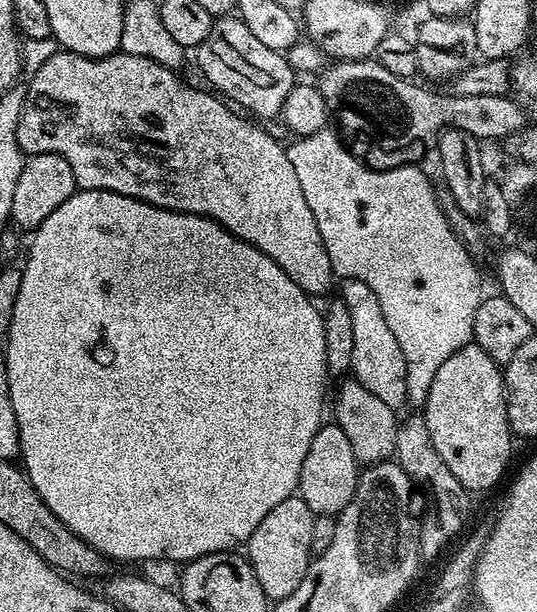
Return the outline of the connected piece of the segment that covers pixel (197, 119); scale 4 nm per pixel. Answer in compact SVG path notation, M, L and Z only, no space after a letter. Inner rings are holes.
M59 49L55 55L48 57L38 71L29 76L24 101L24 113L20 113L20 125L16 129L16 141L27 156L40 153L56 153L72 165L72 173L76 177L78 187L83 191L111 191L127 195L150 203L154 207L163 207L169 211L183 211L189 215L202 215L206 219L214 219L225 231L230 231L256 249L268 253L296 285L311 297L317 295L329 296L330 290L335 290L336 276L332 269L332 261L328 261L328 249L324 249L324 241L320 237L320 229L316 225L316 217L312 217L312 209L308 209L308 201L304 201L304 189L300 189L300 177L296 177L296 169L292 169L292 161L288 161L288 153L283 144L278 144L268 132L257 122L251 121L245 114L239 113L229 102L223 101L217 94L209 90L201 91L198 87L189 87L177 79L173 70L164 68L152 59L142 56L130 56L123 53L107 55L104 59L93 59L77 55L65 49Z

